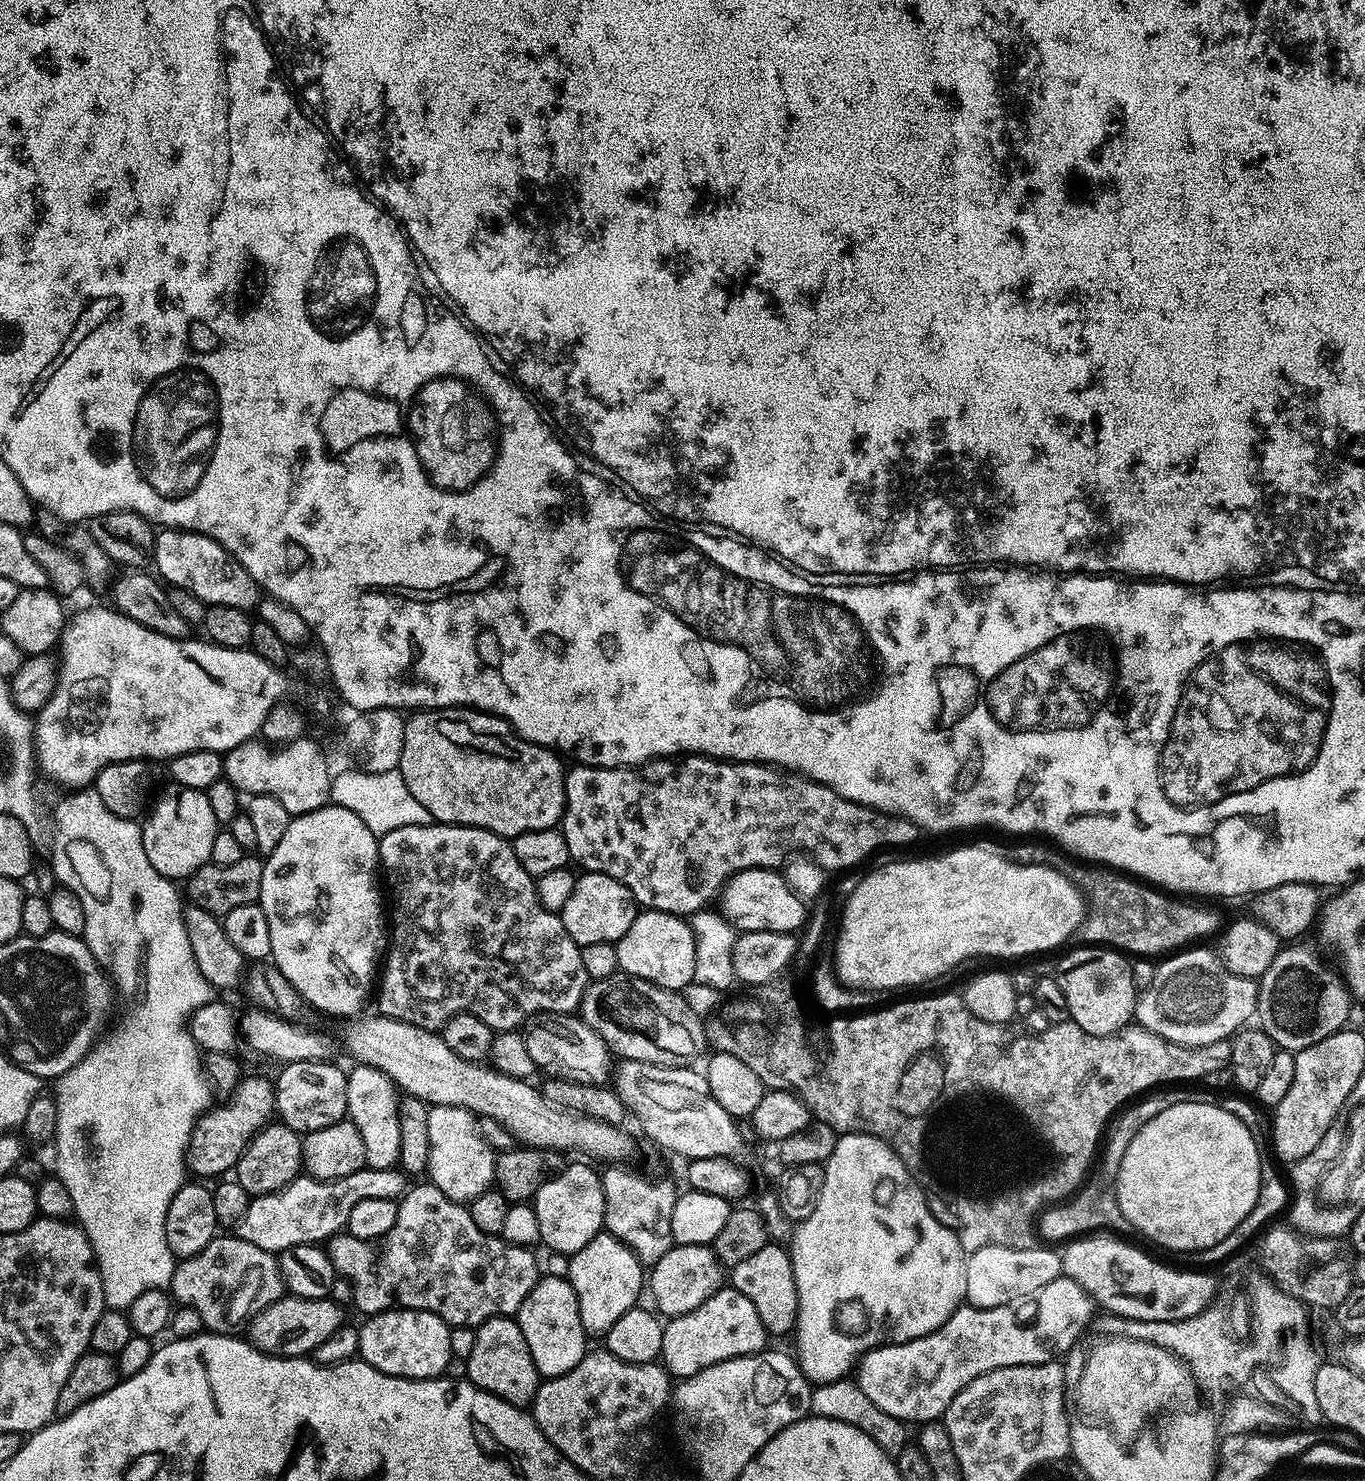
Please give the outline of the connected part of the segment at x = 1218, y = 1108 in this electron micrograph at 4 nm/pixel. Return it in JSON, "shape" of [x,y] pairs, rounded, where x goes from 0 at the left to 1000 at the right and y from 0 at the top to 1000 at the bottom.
{"shape":[[[876,741],[863,744],[860,747],[851,749],[851,752],[848,752],[840,758],[840,760],[837,760],[837,763],[834,763],[834,766],[831,766],[828,774],[825,774],[825,779],[822,779],[822,787],[819,790],[818,798],[818,813],[821,815],[821,819],[823,821],[824,824],[827,827],[829,826],[840,837],[845,837],[845,839],[851,840],[853,843],[859,843],[862,845],[874,847],[881,845],[881,843],[889,841],[892,839],[895,839],[895,836],[898,836],[901,833],[901,831],[906,829],[910,825],[910,822],[913,822],[913,820],[916,820],[916,817],[919,817],[919,814],[923,810],[925,801],[923,790],[925,779],[923,778],[925,778],[924,773],[920,772],[914,761],[906,754],[901,752],[901,749],[898,749],[896,745],[884,745],[884,743],[876,743]]]}

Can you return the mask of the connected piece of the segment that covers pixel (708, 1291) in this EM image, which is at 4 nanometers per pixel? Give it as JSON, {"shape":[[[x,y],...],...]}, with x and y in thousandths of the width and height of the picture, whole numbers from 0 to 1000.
{"shape":[[[495,840],[476,856],[476,872],[478,870],[480,885],[486,890],[505,887],[505,885],[514,882],[517,876],[524,874],[531,864],[531,857],[519,841]]]}

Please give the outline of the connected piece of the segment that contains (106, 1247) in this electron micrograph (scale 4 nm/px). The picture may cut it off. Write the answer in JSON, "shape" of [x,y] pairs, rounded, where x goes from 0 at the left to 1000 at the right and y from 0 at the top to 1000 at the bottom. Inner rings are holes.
{"shape":[[[65,531],[52,535],[53,537],[44,546],[44,552],[41,554],[41,565],[38,567],[38,589],[43,596],[56,605],[60,609],[60,614],[63,614],[63,625],[60,633],[67,646],[73,650],[73,653],[81,660],[86,675],[91,677],[91,684],[88,689],[71,702],[67,708],[50,724],[47,724],[40,730],[41,737],[40,742],[42,749],[42,760],[41,761],[41,791],[40,793],[47,799],[48,804],[51,804],[51,812],[54,819],[55,826],[63,833],[70,848],[70,856],[75,863],[76,879],[80,884],[93,885],[99,879],[101,874],[109,870],[122,870],[125,867],[125,860],[129,857],[130,851],[127,850],[125,841],[122,839],[122,817],[125,817],[125,812],[127,806],[136,799],[136,781],[138,772],[141,764],[147,754],[152,750],[157,743],[157,735],[152,731],[148,715],[148,708],[144,705],[138,697],[138,689],[141,684],[147,680],[151,679],[157,675],[157,668],[151,660],[148,660],[148,655],[145,655],[145,650],[142,650],[142,641],[139,641],[139,633],[136,633],[136,625],[133,618],[133,610],[129,603],[130,598],[123,592],[116,590],[113,585],[110,585],[110,579],[107,579],[107,574],[104,571],[103,557],[99,553],[91,554],[86,550],[82,550],[78,546],[75,539],[70,535],[70,531]]]}

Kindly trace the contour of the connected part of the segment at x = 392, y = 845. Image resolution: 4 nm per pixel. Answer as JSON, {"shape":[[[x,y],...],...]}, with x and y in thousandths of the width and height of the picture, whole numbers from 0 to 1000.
{"shape":[[[317,555],[306,558],[295,558],[292,560],[286,560],[278,565],[278,586],[280,591],[284,594],[284,600],[287,602],[286,608],[286,631],[283,635],[283,645],[280,648],[280,658],[277,662],[277,673],[278,670],[278,685],[285,686],[298,691],[306,693],[313,697],[325,695],[329,687],[336,683],[347,685],[361,698],[374,697],[379,693],[378,683],[392,685],[393,683],[421,684],[425,675],[432,662],[429,658],[429,652],[426,652],[425,638],[418,633],[413,623],[407,616],[401,616],[396,611],[393,605],[393,595],[385,587],[382,587],[382,582],[377,577],[374,569],[370,565],[358,562],[355,559],[341,559],[336,556],[324,556]]]}

